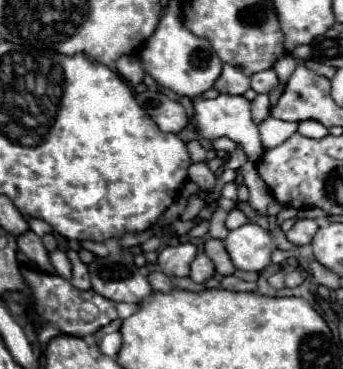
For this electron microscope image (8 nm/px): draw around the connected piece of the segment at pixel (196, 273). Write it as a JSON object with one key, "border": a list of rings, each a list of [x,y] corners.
{"border":[[[204,253],[196,255],[196,259],[190,265],[190,279],[196,283],[204,283],[212,275],[214,275],[214,263]]]}

